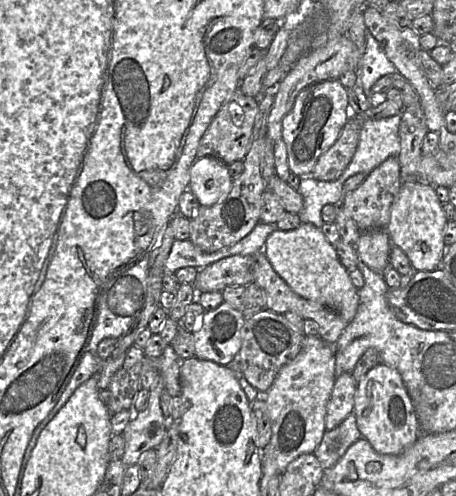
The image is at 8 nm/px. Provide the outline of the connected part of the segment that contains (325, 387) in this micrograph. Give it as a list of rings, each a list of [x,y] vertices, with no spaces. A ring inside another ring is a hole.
[[[304,336],[302,348],[297,356],[278,372],[272,386],[263,394],[271,421],[272,435],[269,444],[263,449],[264,458],[271,458],[280,475],[288,464],[302,454],[312,454],[319,446],[326,431],[325,420],[327,405],[335,384],[334,345],[319,336]]]

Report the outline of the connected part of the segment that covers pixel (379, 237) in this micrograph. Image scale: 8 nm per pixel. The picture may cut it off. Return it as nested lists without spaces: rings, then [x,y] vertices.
[[[386,230],[361,232],[355,246],[359,259],[376,273],[381,273],[390,266],[392,243]]]

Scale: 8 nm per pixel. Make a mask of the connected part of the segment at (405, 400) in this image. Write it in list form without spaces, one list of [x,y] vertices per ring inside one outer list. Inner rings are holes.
[[[385,363],[373,367],[357,383],[353,412],[362,437],[380,454],[398,455],[420,436],[418,418],[402,377]]]

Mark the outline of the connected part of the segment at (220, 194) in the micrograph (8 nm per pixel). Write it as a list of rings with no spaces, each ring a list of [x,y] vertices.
[[[213,157],[198,158],[190,169],[189,188],[201,206],[211,207],[225,199],[233,186],[228,165]]]

